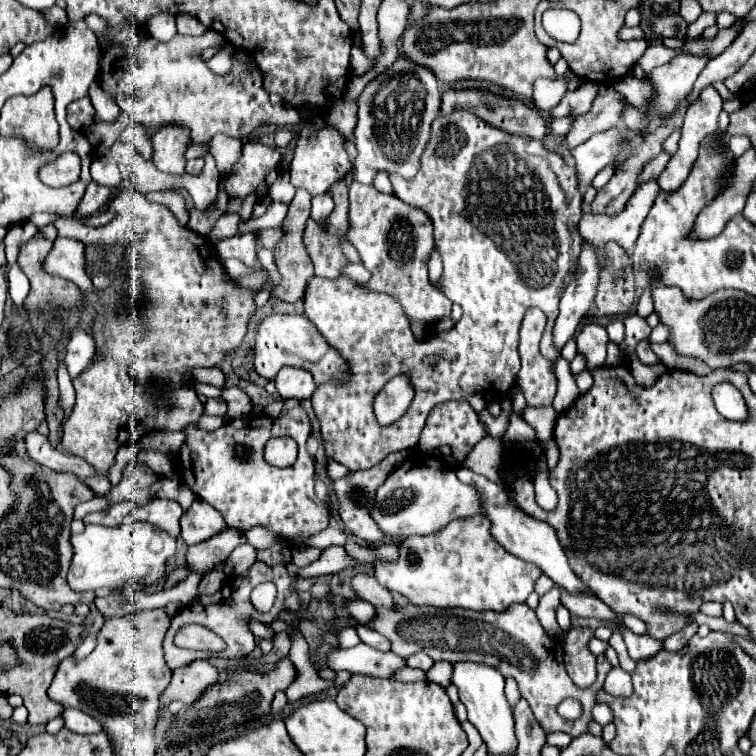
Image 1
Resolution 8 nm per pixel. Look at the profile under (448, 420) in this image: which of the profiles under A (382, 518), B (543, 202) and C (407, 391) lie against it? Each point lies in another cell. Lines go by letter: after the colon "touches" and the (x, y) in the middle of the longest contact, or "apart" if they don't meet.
A: touches (424, 453)
B: touches (435, 406)
C: apart

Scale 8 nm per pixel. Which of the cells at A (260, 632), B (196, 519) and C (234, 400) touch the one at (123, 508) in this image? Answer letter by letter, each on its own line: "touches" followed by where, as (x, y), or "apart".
A: apart
B: apart
C: apart

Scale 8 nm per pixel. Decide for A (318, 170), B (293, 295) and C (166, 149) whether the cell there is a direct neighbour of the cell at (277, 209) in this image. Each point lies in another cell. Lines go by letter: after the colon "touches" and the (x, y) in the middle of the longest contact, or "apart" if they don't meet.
A: apart
B: touches (285, 216)
C: apart

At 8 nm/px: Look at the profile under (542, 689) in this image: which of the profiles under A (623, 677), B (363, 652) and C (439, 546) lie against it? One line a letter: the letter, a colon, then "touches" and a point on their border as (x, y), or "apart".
A: touches (605, 677)
B: touches (397, 654)
C: touches (467, 608)

